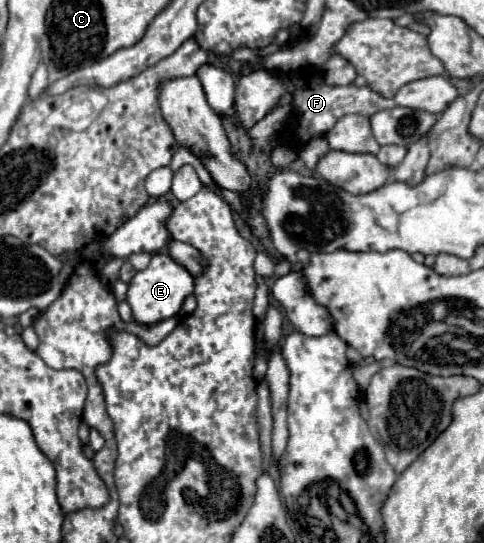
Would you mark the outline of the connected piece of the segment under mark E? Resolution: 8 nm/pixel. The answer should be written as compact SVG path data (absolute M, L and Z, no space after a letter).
M157 252L151 258L151 264L137 272L133 276L133 280L129 282L129 290L127 290L127 302L131 304L133 310L133 318L137 322L161 322L161 318L171 318L177 316L183 300L187 296L191 296L195 290L195 280L189 274L189 270L181 264L177 264L169 254L165 252Z

